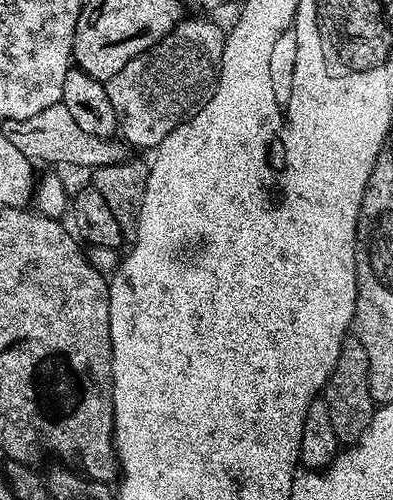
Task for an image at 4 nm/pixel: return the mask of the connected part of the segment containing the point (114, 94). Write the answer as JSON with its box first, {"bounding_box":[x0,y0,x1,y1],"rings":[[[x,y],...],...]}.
{"bounding_box":[104,18,227,149],"rings":[[[182,18],[163,41],[127,61],[115,77],[104,80],[107,97],[111,97],[111,109],[115,109],[120,138],[130,148],[156,149],[167,133],[185,122],[212,95],[221,58],[227,54],[225,36],[223,27],[221,31],[217,23]]]}

